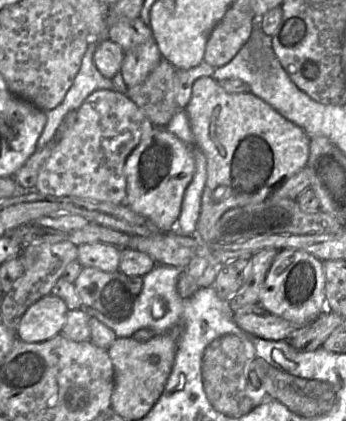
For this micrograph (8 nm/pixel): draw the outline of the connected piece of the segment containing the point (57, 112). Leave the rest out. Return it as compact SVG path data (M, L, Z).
M90 41L84 53L81 67L64 100L54 109L47 111L46 125L37 142L37 150L42 149L54 137L60 123L71 111L77 110L93 92L113 89L112 79L104 77L97 69L94 52L97 42Z

